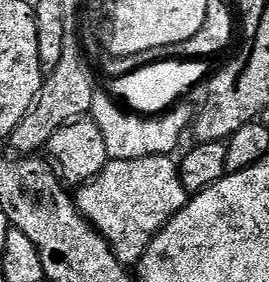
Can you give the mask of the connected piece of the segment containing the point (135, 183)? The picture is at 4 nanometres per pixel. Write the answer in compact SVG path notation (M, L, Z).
M150 155L136 159L112 159L105 169L97 173L89 183L84 183L74 192L79 213L84 215L105 237L113 253L125 265L138 264L147 251L147 246L179 210L187 204L189 192L181 185L179 164L170 155Z

